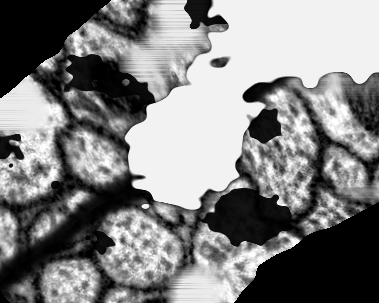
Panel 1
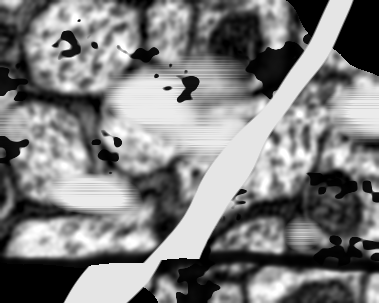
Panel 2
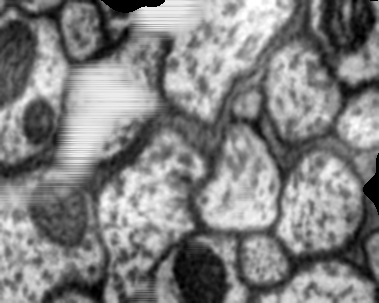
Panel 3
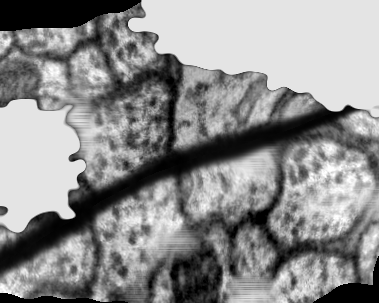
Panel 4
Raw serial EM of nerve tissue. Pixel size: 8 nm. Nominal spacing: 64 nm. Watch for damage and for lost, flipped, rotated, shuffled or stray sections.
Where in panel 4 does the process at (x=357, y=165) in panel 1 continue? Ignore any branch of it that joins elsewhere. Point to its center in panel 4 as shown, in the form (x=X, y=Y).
(x=93, y=78)

